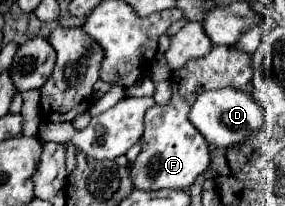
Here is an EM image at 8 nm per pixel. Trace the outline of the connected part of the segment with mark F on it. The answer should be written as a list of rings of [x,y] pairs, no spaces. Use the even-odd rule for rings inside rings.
[[[214,45],[204,59],[192,59],[184,67],[172,71],[172,99],[166,107],[150,107],[144,117],[142,151],[130,165],[130,177],[136,189],[188,189],[194,179],[210,165],[208,141],[190,123],[190,107],[200,91],[232,87],[242,89],[252,81],[252,57],[234,45]]]

